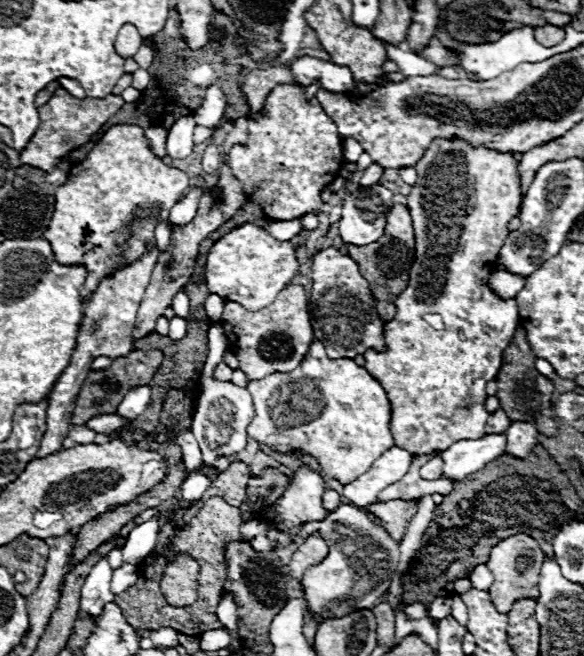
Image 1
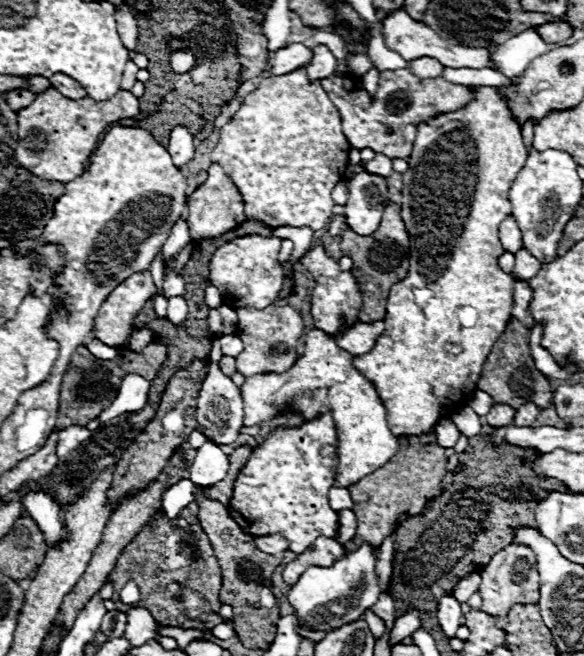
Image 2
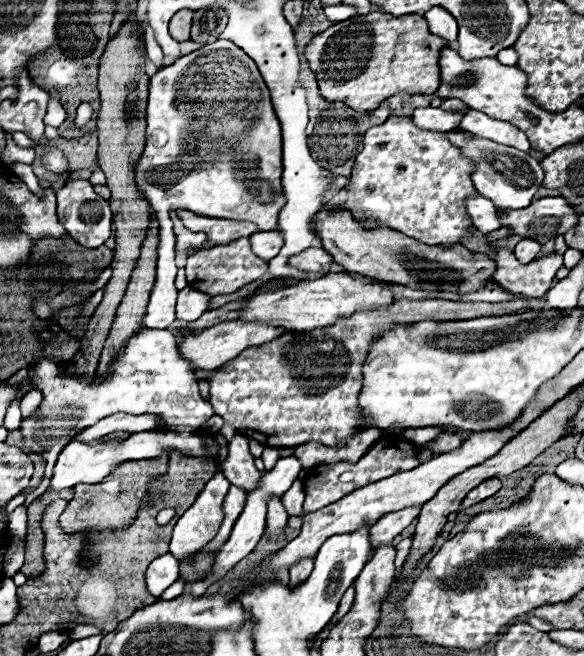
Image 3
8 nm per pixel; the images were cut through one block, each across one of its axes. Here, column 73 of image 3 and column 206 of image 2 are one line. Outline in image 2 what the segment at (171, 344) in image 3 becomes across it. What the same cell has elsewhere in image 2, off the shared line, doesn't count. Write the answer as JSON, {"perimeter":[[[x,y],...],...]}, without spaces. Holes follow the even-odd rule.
{"perimeter":[[[214,338],[210,360],[208,360],[208,376],[202,382],[202,388],[200,388],[200,394],[198,394],[196,422],[200,424],[202,434],[208,440],[212,440],[216,444],[232,444],[232,442],[238,440],[240,428],[244,426],[242,424],[242,418],[244,418],[244,400],[242,400],[242,394],[240,394],[240,388],[234,386],[234,382],[228,376],[222,374],[222,370],[218,366],[220,358],[222,358],[220,342],[218,342],[218,338]]]}

